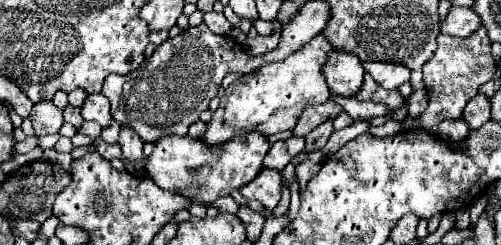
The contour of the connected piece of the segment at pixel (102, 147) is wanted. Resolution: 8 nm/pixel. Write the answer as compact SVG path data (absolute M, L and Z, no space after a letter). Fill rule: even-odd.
M97 138L97 140L95 140L95 146L97 146L97 152L99 152L105 160L109 160L109 162L121 156L121 146L117 146L117 144L107 144L107 142L101 142L101 140Z

